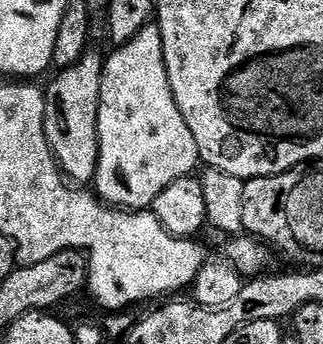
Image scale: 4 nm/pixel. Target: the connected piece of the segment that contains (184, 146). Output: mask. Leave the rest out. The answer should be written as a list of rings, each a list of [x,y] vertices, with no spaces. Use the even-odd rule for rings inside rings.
[[[150,23],[131,39],[131,43],[123,43],[112,50],[114,53],[110,57],[104,58],[105,66],[101,76],[101,94],[99,95],[99,163],[97,164],[97,176],[95,178],[95,192],[106,205],[112,205],[119,209],[130,211],[145,211],[152,206],[153,201],[166,187],[171,187],[175,179],[183,179],[194,172],[193,168],[199,165],[201,156],[199,147],[195,143],[195,135],[191,135],[191,127],[187,127],[187,119],[183,119],[183,114],[179,112],[179,103],[175,103],[171,83],[167,79],[167,63],[163,63],[163,35],[159,35],[159,27],[155,23]]]

